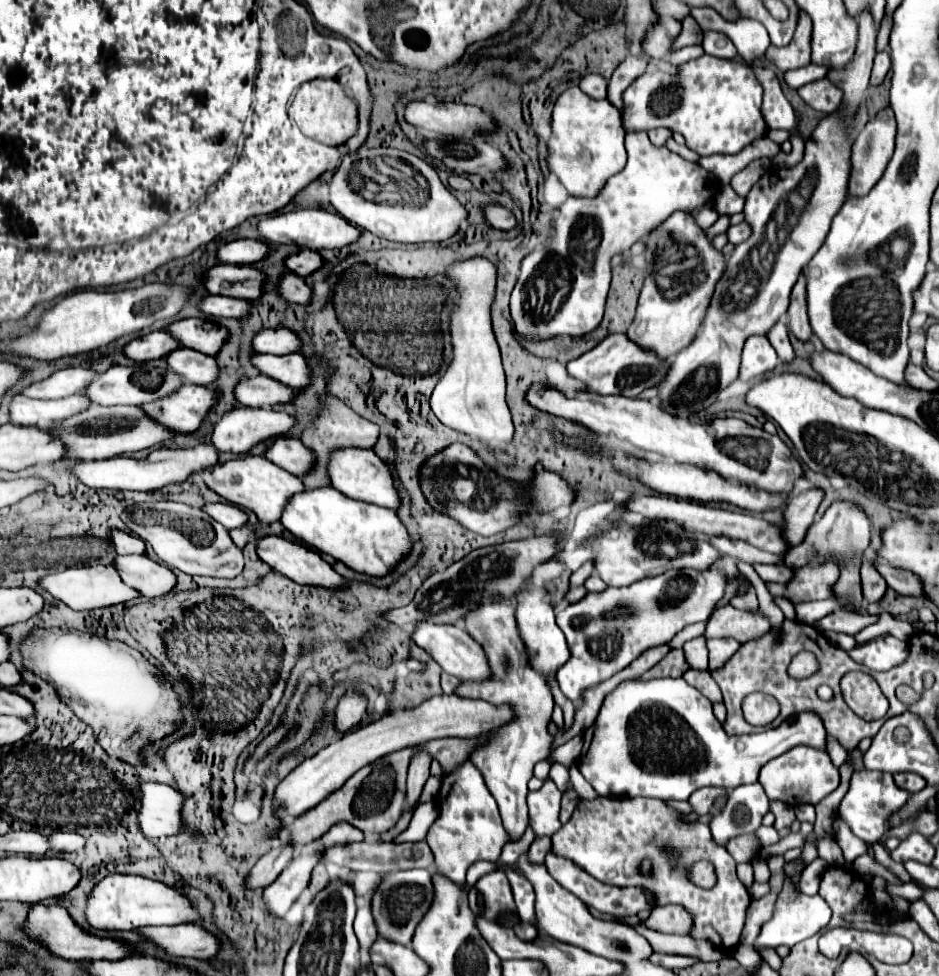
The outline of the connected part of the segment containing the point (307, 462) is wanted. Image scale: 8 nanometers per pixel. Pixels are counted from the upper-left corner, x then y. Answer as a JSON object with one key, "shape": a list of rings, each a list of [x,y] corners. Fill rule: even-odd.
{"shape":[[[277,437],[265,449],[265,459],[293,475],[305,475],[313,465],[313,453],[297,437]]]}

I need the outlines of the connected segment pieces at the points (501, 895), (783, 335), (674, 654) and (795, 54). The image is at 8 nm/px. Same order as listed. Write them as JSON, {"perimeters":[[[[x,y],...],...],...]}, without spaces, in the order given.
{"perimeters":[[[[491,871],[491,873],[483,875],[475,887],[483,895],[483,903],[485,903],[483,915],[487,919],[495,921],[499,917],[499,913],[515,911],[513,893],[511,893],[509,881],[503,877],[503,871]]],[[[777,321],[777,323],[769,329],[767,339],[769,339],[771,345],[775,347],[775,351],[777,351],[777,355],[779,355],[781,361],[791,361],[791,359],[795,357],[795,353],[793,353],[793,349],[791,349],[791,343],[789,343],[789,337],[787,337],[787,327],[785,327],[781,321]]],[[[671,649],[665,659],[661,659],[653,669],[645,671],[643,675],[639,677],[633,677],[633,679],[653,679],[653,677],[681,677],[683,671],[687,671],[689,665],[685,663],[685,655],[683,655],[683,649]]],[[[799,13],[799,25],[793,35],[793,41],[787,47],[769,47],[767,55],[773,59],[775,67],[781,71],[799,69],[809,65],[809,41],[811,41],[811,19],[805,13]]]]}

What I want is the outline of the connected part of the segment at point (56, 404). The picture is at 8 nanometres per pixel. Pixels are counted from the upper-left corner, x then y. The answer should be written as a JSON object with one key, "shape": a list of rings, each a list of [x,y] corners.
{"shape":[[[15,395],[9,403],[9,421],[23,427],[49,425],[51,421],[65,419],[89,407],[89,401],[81,395],[71,395],[57,401],[39,401],[23,395]]]}

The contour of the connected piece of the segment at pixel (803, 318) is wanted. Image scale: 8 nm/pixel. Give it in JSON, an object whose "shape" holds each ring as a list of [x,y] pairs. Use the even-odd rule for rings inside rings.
{"shape":[[[801,275],[799,281],[795,283],[791,291],[791,303],[787,309],[789,317],[789,331],[799,339],[799,341],[809,341],[813,331],[809,327],[809,317],[805,311],[805,277]]]}

